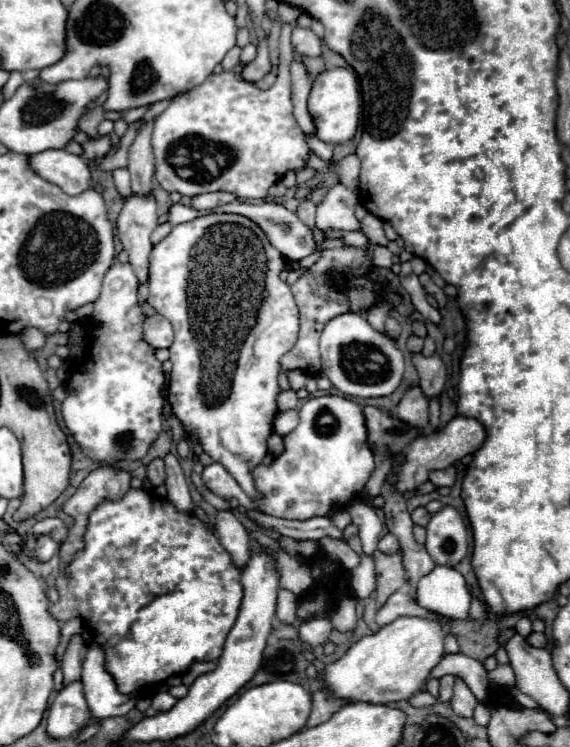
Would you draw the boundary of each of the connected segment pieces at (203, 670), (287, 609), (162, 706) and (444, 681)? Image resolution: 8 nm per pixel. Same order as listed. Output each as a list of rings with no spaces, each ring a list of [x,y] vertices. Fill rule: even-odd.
[[[194,662],[194,664],[190,666],[190,670],[182,676],[182,680],[196,680],[198,676],[212,672],[214,668],[216,668],[216,662]]]
[[[282,588],[282,590],[278,592],[278,608],[276,608],[276,616],[278,616],[278,620],[292,624],[292,622],[296,620],[297,607],[297,596]]]
[[[156,692],[154,698],[152,698],[152,708],[158,710],[158,712],[166,712],[170,710],[178,700],[174,696],[170,696],[168,692]]]
[[[454,676],[440,678],[440,700],[442,702],[448,702],[452,698],[452,684],[454,684]]]

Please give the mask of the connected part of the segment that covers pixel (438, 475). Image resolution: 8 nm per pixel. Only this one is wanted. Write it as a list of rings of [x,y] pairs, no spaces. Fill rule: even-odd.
[[[450,466],[450,468],[444,468],[444,470],[436,470],[436,472],[430,474],[430,480],[436,486],[454,486],[454,482],[456,482],[456,468]]]

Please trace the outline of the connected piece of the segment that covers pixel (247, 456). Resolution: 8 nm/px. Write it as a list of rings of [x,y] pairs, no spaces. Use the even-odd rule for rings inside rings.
[[[206,214],[206,216],[200,216],[192,222],[178,224],[162,242],[158,242],[154,246],[154,250],[150,254],[150,292],[148,292],[146,302],[158,314],[168,318],[174,328],[174,342],[170,346],[172,372],[170,372],[170,384],[168,384],[168,402],[170,402],[174,414],[178,416],[178,420],[182,422],[190,440],[198,442],[202,446],[202,450],[208,456],[212,456],[214,462],[222,464],[236,478],[240,488],[254,500],[260,500],[262,494],[258,492],[258,488],[254,484],[252,470],[258,464],[262,464],[264,456],[268,454],[268,438],[274,432],[274,418],[278,414],[278,402],[276,402],[278,392],[280,392],[280,386],[278,386],[280,364],[278,362],[294,346],[294,342],[298,338],[298,308],[292,298],[290,286],[280,278],[280,272],[284,270],[284,266],[286,266],[286,262],[284,262],[282,254],[268,242],[268,238],[260,230],[260,226],[244,216],[238,216],[238,214]]]

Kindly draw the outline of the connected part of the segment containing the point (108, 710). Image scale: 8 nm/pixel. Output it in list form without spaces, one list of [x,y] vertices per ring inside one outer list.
[[[98,642],[88,646],[82,668],[82,684],[92,716],[98,720],[110,716],[126,716],[140,698],[140,692],[124,694],[118,690],[114,676],[106,670],[106,654]]]

